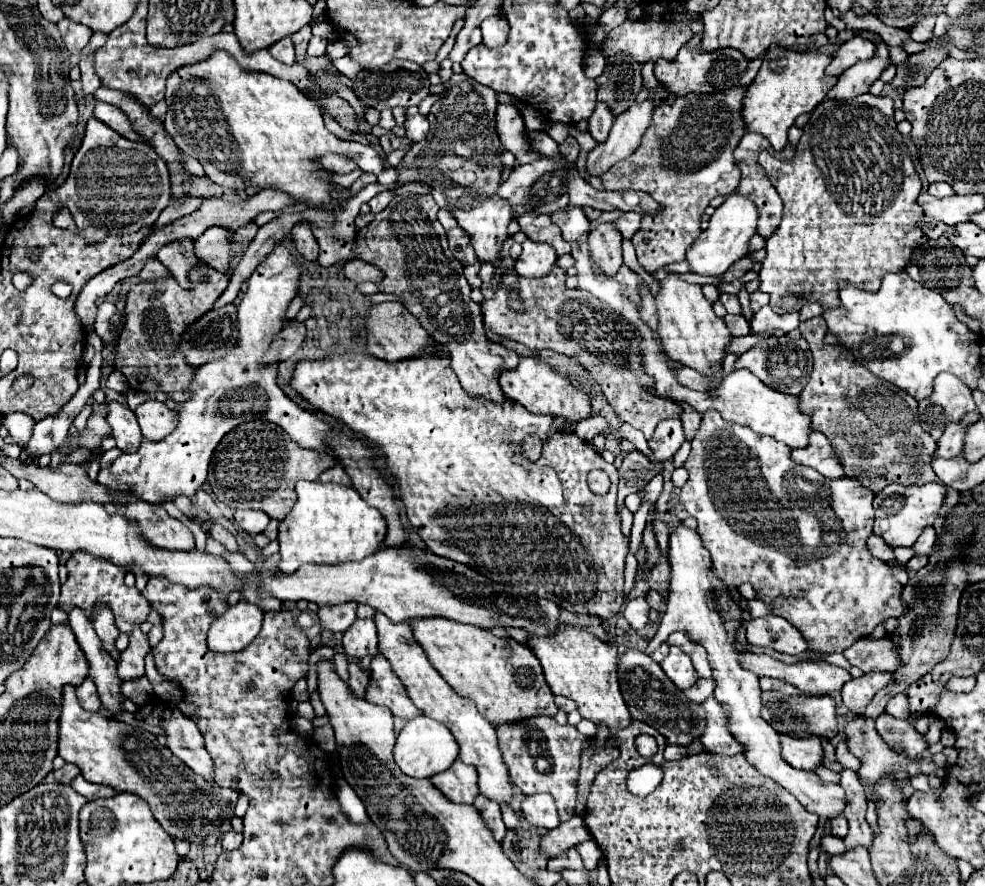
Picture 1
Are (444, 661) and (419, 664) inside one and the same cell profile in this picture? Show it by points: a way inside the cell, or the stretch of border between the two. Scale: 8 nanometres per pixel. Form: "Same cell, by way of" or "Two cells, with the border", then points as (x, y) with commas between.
Two cells, with the border (409, 622), (413, 628), (415, 639), (425, 650), (431, 665), (449, 683), (455, 690), (455, 693), (473, 701), (479, 713), (493, 725)

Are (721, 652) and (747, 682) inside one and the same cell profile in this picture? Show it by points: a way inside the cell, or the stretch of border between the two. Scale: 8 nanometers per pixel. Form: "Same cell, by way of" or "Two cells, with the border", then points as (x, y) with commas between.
Same cell, by way of (744, 675)

